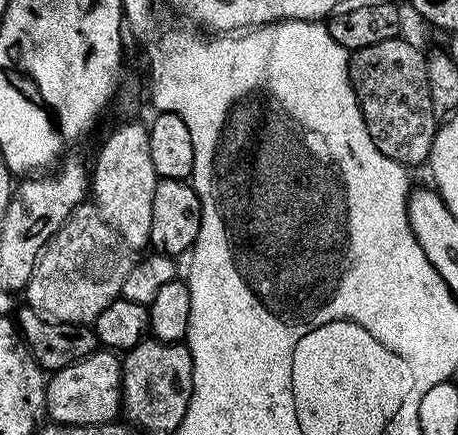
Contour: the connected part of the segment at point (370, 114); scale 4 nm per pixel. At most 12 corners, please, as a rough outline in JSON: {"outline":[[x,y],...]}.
{"outline":[[406,37],[350,55],[376,149],[429,160],[427,56]]}

